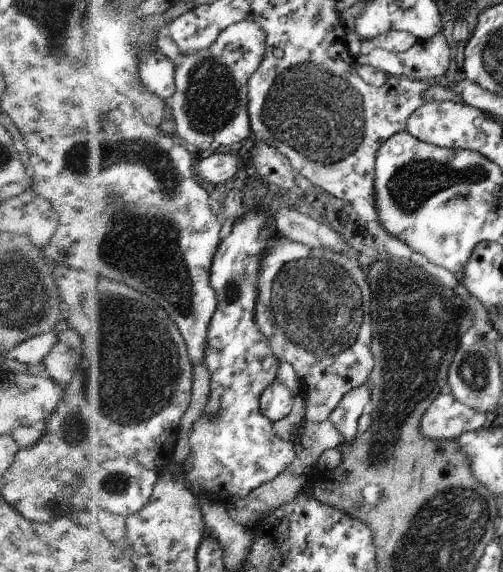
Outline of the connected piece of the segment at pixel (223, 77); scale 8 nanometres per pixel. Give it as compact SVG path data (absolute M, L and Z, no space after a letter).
M241 20L231 25L220 34L210 49L182 53L180 45L167 31L155 45L178 67L176 95L169 100L168 104L172 106L180 140L196 145L201 150L218 151L220 147L232 147L250 138L250 133L253 132L250 113L250 80L258 73L268 51L268 33L264 31L260 21Z

